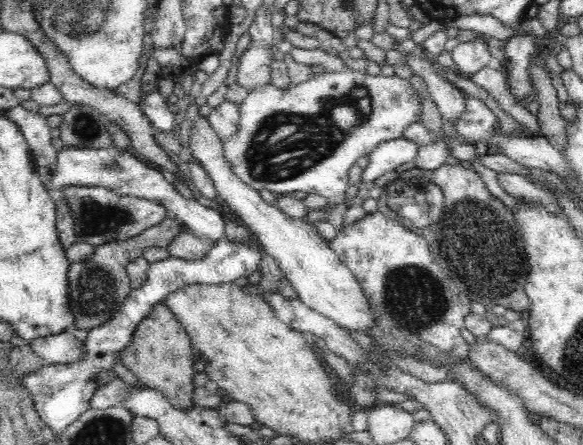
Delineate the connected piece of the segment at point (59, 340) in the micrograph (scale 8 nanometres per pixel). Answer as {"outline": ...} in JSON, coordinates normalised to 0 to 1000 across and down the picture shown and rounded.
{"outline":[[[115,746],[60,760],[51,764],[50,773],[74,809],[75,820],[125,816],[141,798],[142,769]]]}

